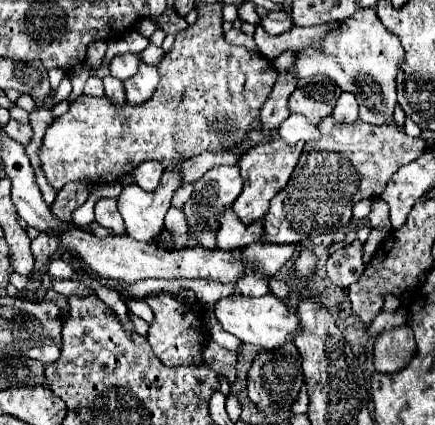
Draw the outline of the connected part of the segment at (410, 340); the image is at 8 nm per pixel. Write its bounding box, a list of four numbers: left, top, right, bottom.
[374,326,416,372]

